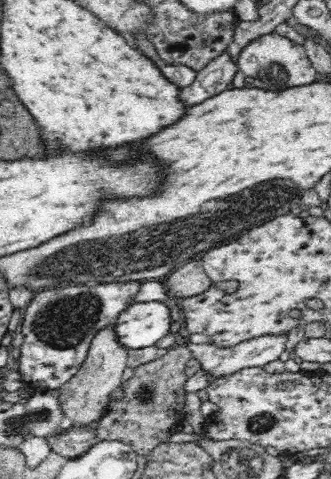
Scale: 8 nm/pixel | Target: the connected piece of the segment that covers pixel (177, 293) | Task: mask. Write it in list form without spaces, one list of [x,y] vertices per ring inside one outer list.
[[[192,260],[183,263],[172,275],[169,275],[165,289],[170,297],[180,300],[200,295],[211,286],[211,279],[203,268],[202,260]]]

